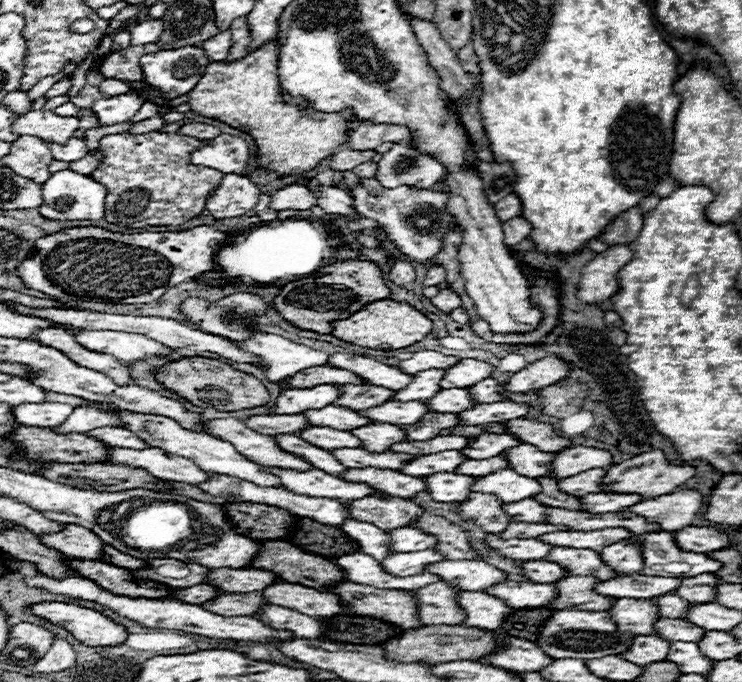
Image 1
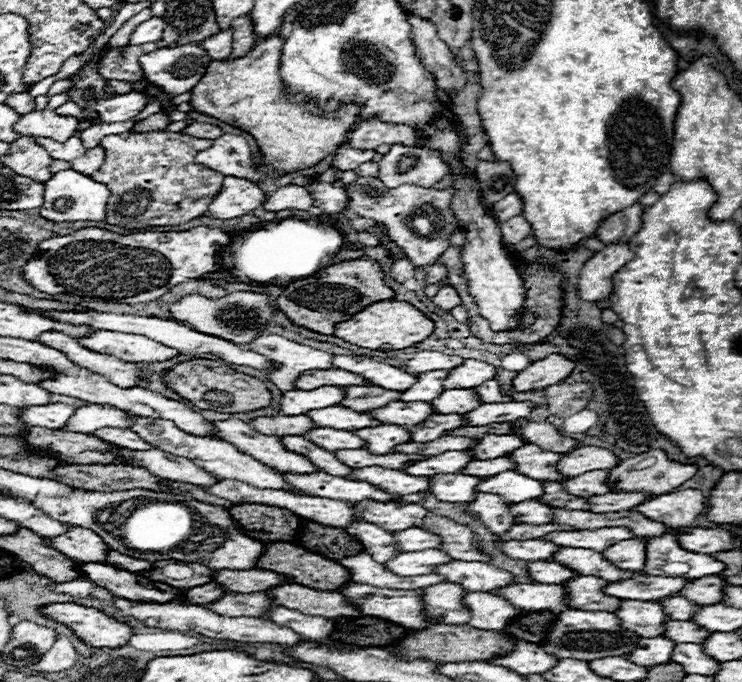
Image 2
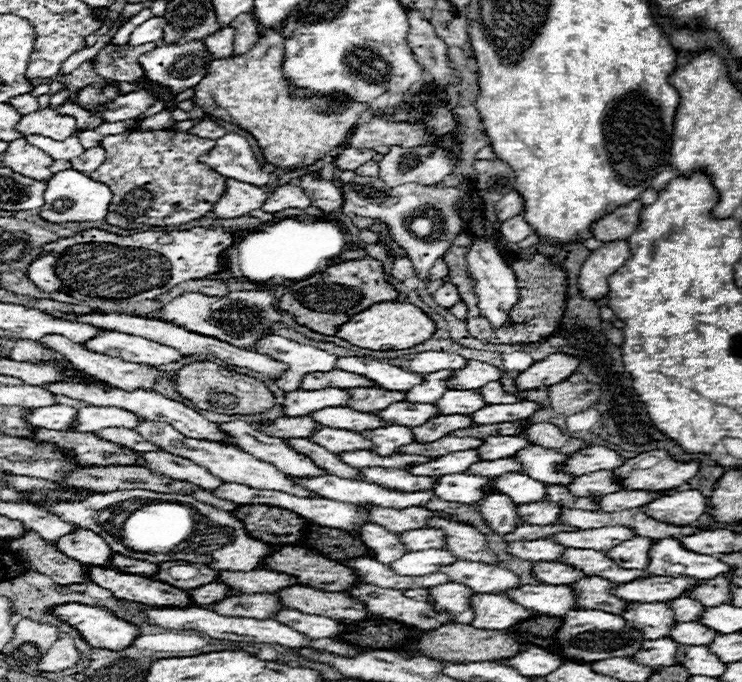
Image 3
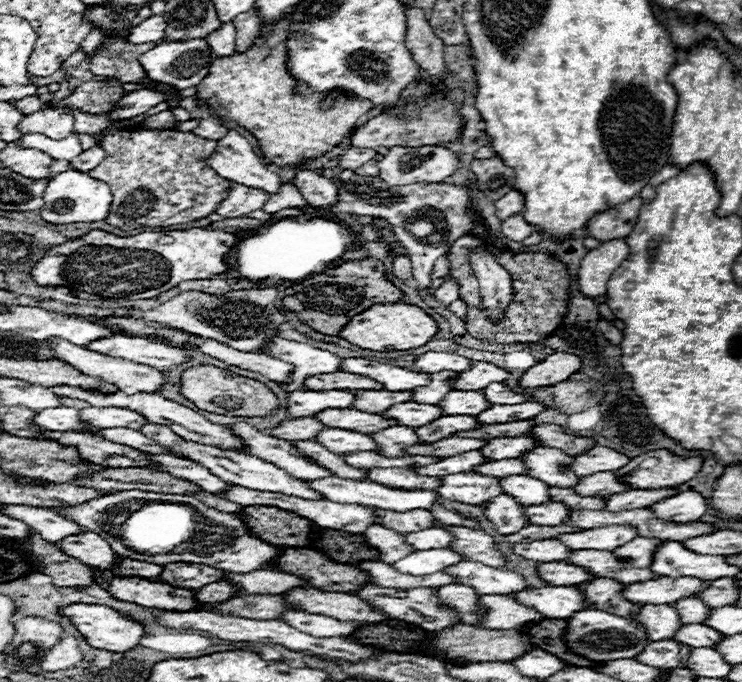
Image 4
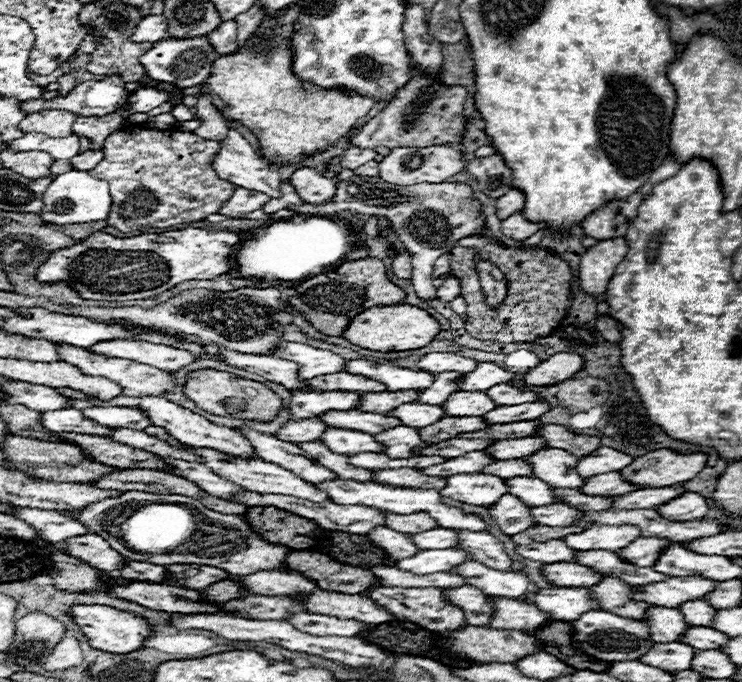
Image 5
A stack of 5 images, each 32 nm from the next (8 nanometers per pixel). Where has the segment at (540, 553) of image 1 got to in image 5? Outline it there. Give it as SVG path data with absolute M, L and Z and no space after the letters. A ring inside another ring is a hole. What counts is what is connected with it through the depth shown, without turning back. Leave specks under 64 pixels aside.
M550 540L550 542L534 542L530 546L516 546L516 554L540 564L552 564L552 562L574 562L578 552L568 548L564 540Z

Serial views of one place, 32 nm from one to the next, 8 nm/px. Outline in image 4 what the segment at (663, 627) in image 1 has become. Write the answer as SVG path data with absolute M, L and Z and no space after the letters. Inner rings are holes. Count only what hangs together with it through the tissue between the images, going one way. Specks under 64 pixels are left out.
M684 624L684 630L680 630L680 634L676 636L676 642L692 646L692 648L714 648L722 638L724 638L724 634L720 634L708 626Z

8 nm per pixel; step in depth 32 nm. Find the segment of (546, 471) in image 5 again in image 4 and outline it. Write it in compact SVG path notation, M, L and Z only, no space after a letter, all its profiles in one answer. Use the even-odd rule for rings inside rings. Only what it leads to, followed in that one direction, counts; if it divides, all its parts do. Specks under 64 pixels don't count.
M538 446L536 450L530 450L528 454L520 456L528 466L532 466L530 476L540 478L548 486L560 486L560 488L572 488L578 484L578 476L568 468L574 462L574 456L554 450L554 448L544 448Z

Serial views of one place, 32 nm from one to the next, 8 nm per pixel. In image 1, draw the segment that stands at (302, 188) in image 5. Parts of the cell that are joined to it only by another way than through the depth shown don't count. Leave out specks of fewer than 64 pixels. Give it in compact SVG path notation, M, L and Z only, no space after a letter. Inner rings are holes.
M314 186L310 188L316 196L316 206L320 206L326 214L342 214L350 218L358 218L358 214L352 214L352 196L338 186Z

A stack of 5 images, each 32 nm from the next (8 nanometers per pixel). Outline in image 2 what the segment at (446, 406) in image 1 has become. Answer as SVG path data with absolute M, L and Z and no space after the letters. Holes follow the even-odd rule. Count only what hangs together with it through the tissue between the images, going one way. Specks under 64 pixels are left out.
M444 390L432 406L436 406L440 414L466 414L482 406L482 400L474 390Z

